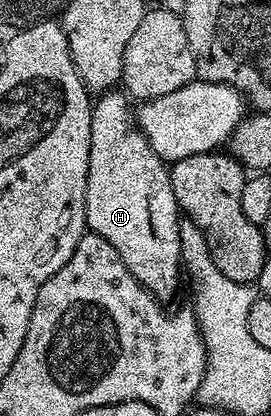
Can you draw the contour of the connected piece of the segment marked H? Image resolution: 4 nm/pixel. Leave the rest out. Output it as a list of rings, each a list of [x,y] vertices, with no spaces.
[[[109,90],[103,94],[97,95],[92,105],[92,117],[90,118],[90,170],[88,171],[88,181],[86,182],[84,222],[87,231],[98,234],[102,238],[106,238],[106,242],[110,242],[110,246],[114,246],[114,250],[118,250],[118,258],[122,258],[122,262],[126,262],[126,270],[130,270],[130,274],[134,274],[134,278],[138,283],[143,286],[151,296],[155,296],[156,299],[161,302],[168,302],[168,299],[179,290],[180,272],[182,276],[182,265],[180,263],[180,235],[178,234],[178,226],[182,219],[182,213],[176,206],[174,186],[170,186],[170,174],[168,170],[169,165],[161,160],[158,154],[154,154],[150,142],[144,137],[142,130],[136,124],[136,113],[134,111],[133,101],[120,90]]]

